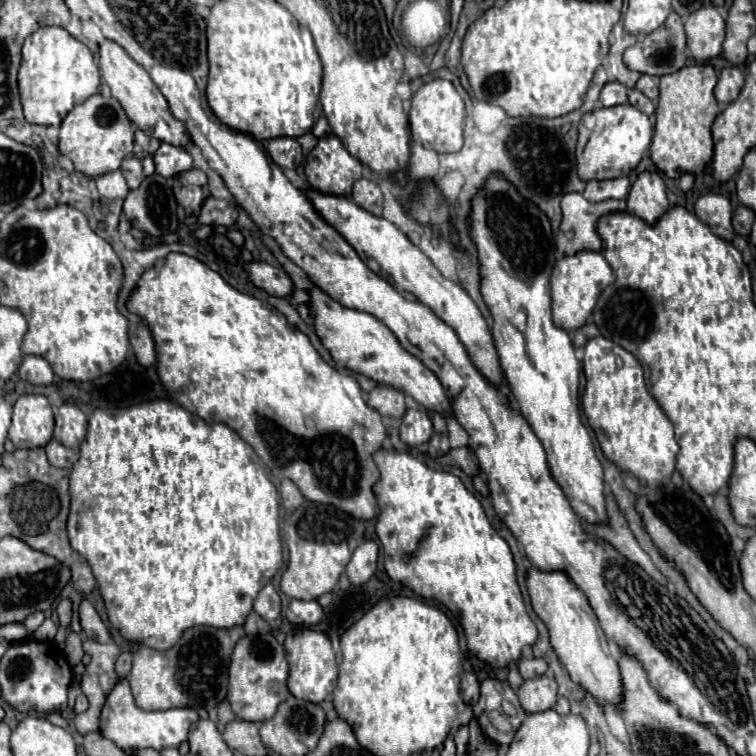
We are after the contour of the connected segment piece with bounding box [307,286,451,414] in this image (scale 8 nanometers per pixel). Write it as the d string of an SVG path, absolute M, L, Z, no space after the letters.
M311 286L309 290L309 312L313 316L313 328L323 346L329 350L333 360L341 368L349 368L357 374L363 374L367 378L373 378L379 384L393 386L397 390L403 390L411 398L415 398L425 410L435 410L435 412L451 412L449 398L437 380L433 372L429 372L419 358L409 354L395 338L395 334L379 322L375 316L359 310L351 310L341 306L337 300L327 296L321 288Z

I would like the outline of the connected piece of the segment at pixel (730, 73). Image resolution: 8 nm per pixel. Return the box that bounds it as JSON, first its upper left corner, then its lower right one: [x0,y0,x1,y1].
[715,66,745,104]

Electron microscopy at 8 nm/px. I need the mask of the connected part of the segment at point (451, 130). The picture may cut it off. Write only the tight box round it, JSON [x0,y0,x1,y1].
[409,80,465,152]

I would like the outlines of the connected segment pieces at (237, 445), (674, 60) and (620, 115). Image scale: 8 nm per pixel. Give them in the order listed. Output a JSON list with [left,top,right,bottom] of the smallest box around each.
[[67,400,283,650],[623,12,687,76],[577,106,653,180]]

